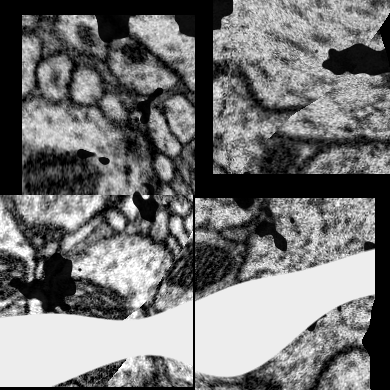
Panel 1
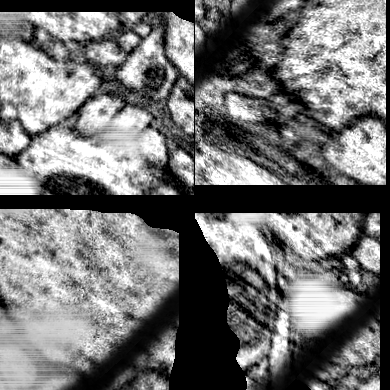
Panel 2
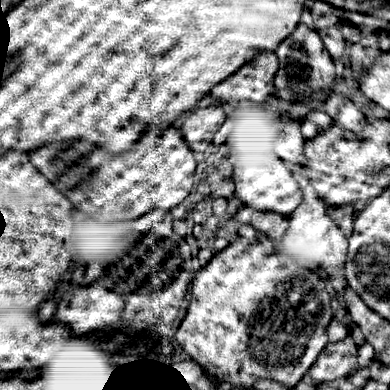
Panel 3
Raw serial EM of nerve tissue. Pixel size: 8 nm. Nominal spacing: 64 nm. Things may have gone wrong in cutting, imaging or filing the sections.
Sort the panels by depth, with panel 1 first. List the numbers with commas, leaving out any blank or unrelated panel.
1, 2, 3

